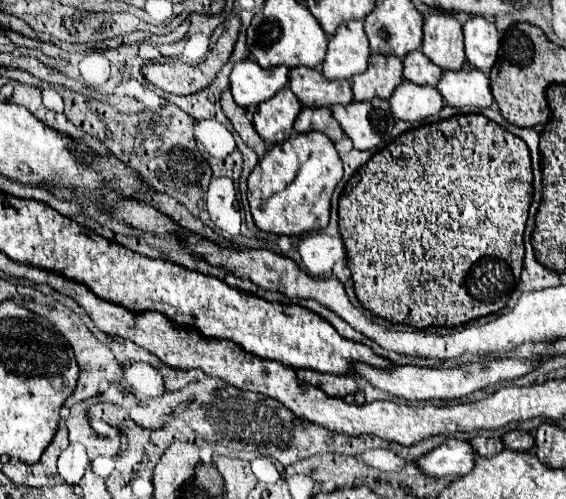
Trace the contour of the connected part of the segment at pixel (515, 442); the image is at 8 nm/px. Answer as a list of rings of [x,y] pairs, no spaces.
[[[510,430],[502,436],[502,444],[508,450],[516,450],[516,452],[528,452],[534,446],[534,440],[528,432],[524,430]]]

